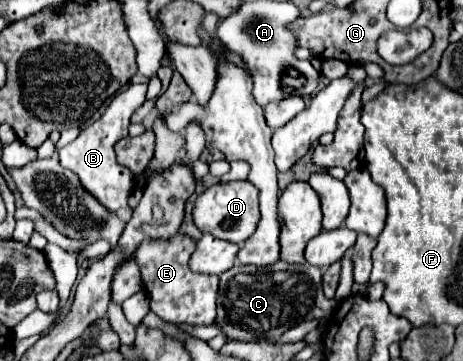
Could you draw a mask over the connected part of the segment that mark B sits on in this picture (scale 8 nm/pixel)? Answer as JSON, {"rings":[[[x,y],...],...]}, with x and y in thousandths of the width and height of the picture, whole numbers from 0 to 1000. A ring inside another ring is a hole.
{"rings":[[[311,230],[281,235],[272,252],[255,258],[242,274],[242,285],[233,291],[233,302],[225,307],[225,319],[212,335],[181,352],[181,363],[173,368],[173,380],[164,391],[156,391],[130,413],[134,457],[156,468],[160,479],[168,479],[173,507],[242,590],[251,590],[259,573],[276,568],[272,557],[276,557],[276,540],[285,535],[285,518],[289,518],[285,479],[276,468],[268,468],[263,457],[255,457],[255,446],[251,446],[246,402],[263,380],[276,380],[281,324],[311,280],[315,280],[315,235]]]}

